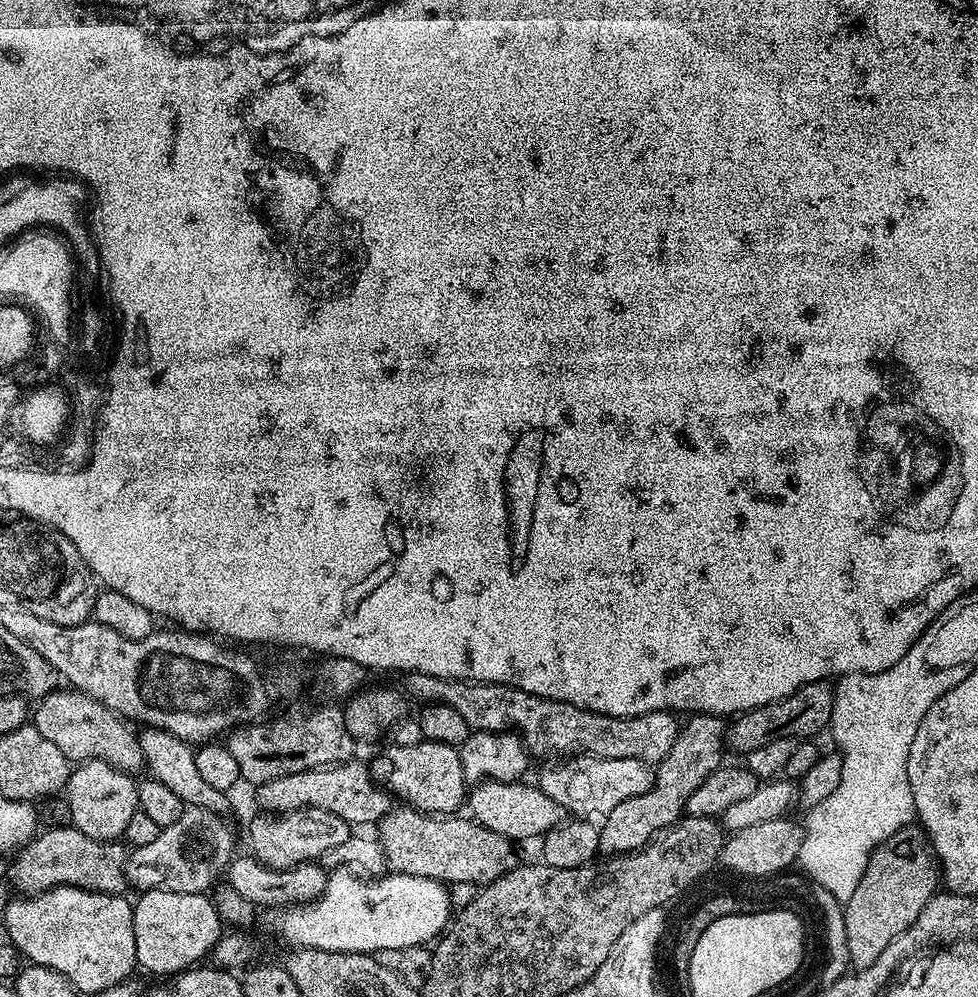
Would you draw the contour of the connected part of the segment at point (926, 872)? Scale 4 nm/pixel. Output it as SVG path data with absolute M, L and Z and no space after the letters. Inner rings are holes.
M905 826L880 843L868 859L854 898L842 904L851 967L859 970L878 962L878 954L915 922L941 884L942 873L923 828Z

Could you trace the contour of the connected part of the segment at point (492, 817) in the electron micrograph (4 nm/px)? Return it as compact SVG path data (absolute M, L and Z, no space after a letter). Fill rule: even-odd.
M486 780L475 785L467 793L466 808L469 808L471 819L481 824L494 834L502 834L507 840L532 840L543 838L552 828L562 823L562 810L541 791L538 786L532 788L528 782L505 782L503 780Z

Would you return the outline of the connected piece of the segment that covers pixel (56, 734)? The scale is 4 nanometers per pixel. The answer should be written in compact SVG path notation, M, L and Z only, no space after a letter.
M64 691L68 692L51 692L35 705L30 720L38 734L54 742L54 746L58 746L58 750L62 750L62 754L70 762L101 760L120 772L136 774L136 771L141 771L144 756L140 753L137 737L134 732L132 736L131 730L128 729L131 727L116 713L102 706L102 702L90 698L85 692Z

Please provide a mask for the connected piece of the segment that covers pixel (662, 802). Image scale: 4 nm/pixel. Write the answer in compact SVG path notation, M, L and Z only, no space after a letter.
M703 714L693 715L689 720L692 721L681 727L674 746L670 746L670 754L655 765L650 790L646 790L646 794L638 794L638 798L626 798L626 802L614 806L614 810L603 817L599 825L601 853L639 852L657 832L664 831L685 815L690 794L694 794L694 790L698 790L714 770L722 767L723 760L720 759L726 753L725 721L719 716Z

